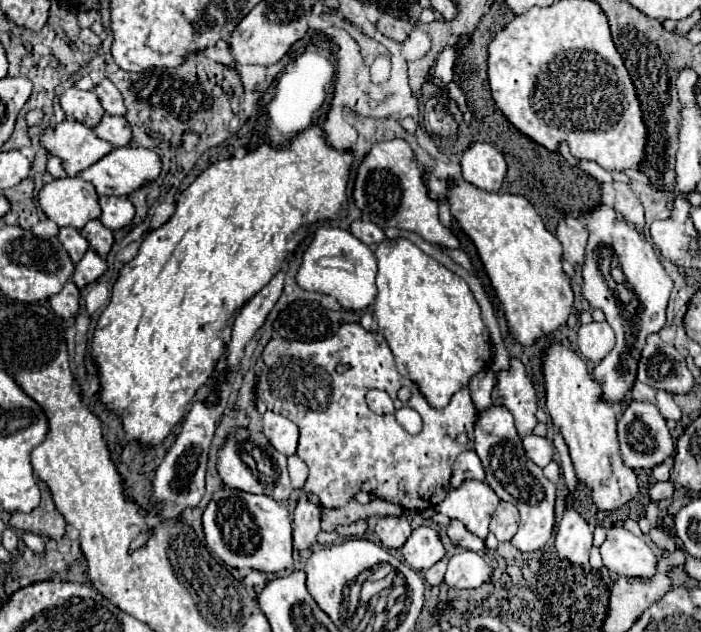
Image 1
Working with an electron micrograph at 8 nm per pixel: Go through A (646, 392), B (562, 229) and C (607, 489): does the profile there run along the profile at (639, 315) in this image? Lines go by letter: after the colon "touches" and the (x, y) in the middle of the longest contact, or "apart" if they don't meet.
A: touches (631, 388)
B: touches (586, 240)
C: touches (601, 390)

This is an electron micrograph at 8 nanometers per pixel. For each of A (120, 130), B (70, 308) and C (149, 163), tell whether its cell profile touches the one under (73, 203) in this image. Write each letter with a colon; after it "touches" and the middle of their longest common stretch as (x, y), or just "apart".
A: apart
B: apart
C: touches (89, 182)

